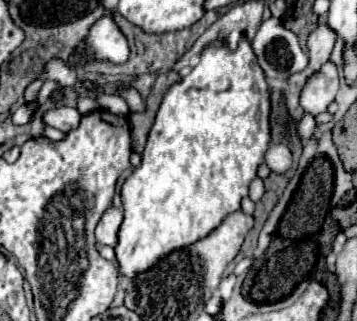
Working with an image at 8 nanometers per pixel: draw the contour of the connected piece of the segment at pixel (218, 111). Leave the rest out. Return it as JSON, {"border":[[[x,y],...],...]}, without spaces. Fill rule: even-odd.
{"border":[[[246,35],[240,37],[240,43],[238,47],[232,51],[228,47],[226,41],[218,41],[218,43],[210,43],[208,47],[204,47],[204,51],[200,53],[200,63],[190,71],[190,75],[186,75],[182,81],[174,83],[162,103],[160,103],[160,109],[156,113],[156,119],[154,119],[154,125],[150,129],[150,135],[148,135],[148,143],[144,147],[144,153],[142,153],[142,163],[140,167],[136,167],[132,171],[132,175],[124,181],[124,187],[122,187],[122,203],[124,203],[124,221],[122,221],[122,227],[120,227],[120,233],[118,233],[118,245],[116,245],[116,259],[118,259],[118,265],[120,265],[120,271],[128,277],[134,277],[138,275],[140,271],[146,271],[150,267],[154,267],[164,255],[168,255],[170,251],[174,249],[180,249],[180,247],[186,247],[186,245],[192,245],[196,243],[198,239],[206,237],[208,233],[212,233],[220,223],[222,219],[228,215],[228,213],[234,213],[240,209],[240,201],[248,195],[248,185],[250,181],[256,177],[256,169],[258,165],[264,161],[264,151],[268,149],[268,143],[270,143],[270,89],[266,85],[266,77],[264,77],[264,71],[262,67],[258,65],[258,59],[256,59],[256,53],[252,51],[252,45],[250,41],[246,39]]]}

